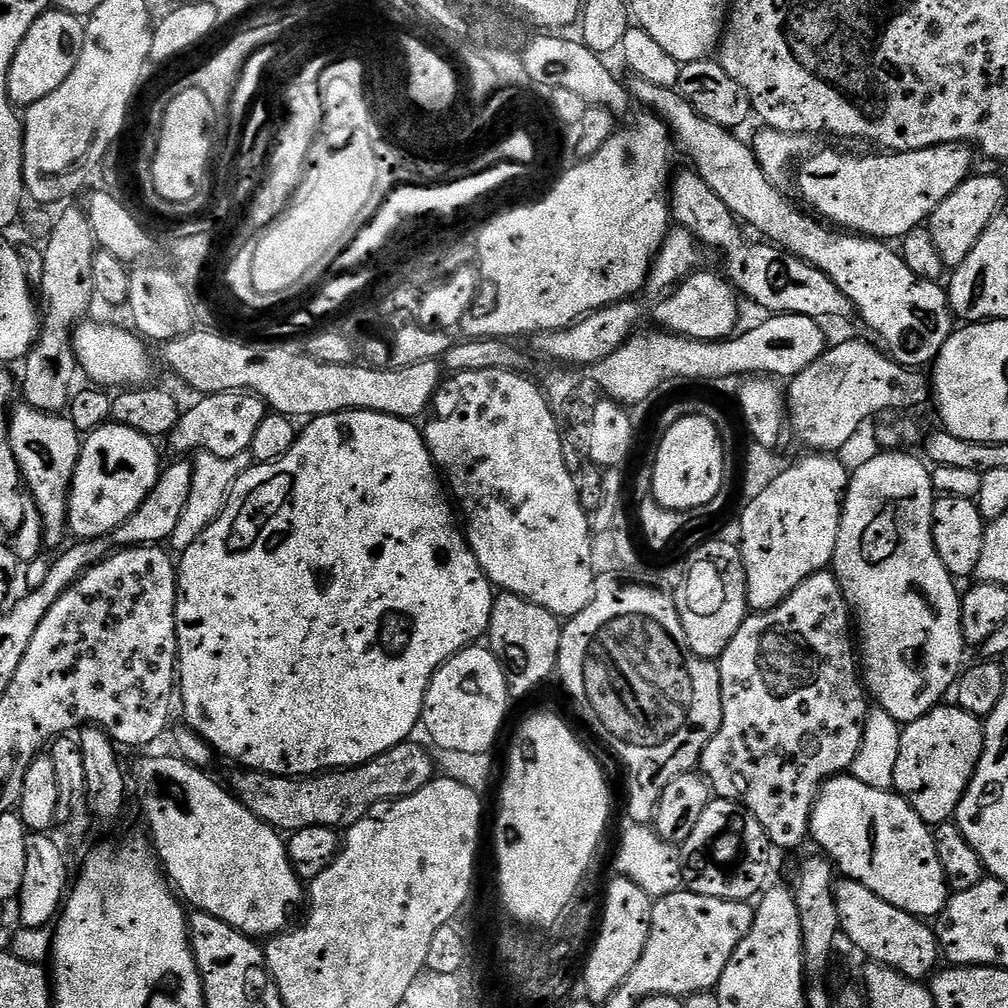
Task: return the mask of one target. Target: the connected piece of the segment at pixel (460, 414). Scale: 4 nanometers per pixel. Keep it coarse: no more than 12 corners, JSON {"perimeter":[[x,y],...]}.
{"perimeter":[[449,375],[424,440],[497,589],[592,600],[593,525],[541,385]]}

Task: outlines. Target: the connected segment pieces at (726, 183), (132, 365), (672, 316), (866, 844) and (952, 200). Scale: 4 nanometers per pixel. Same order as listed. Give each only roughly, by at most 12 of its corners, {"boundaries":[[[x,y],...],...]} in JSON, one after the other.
{"boundaries":[[[676,88],[630,91],[736,219],[822,270],[906,370],[954,331],[948,293],[885,241],[799,212],[747,139]],[[116,324],[77,327],[81,373],[124,390],[152,376],[149,345]],[[693,271],[663,297],[657,325],[690,340],[737,331],[738,293]],[[831,776],[808,819],[841,877],[911,916],[950,889],[899,792]],[[973,174],[926,221],[945,269],[966,262],[1005,207],[999,175]]]}

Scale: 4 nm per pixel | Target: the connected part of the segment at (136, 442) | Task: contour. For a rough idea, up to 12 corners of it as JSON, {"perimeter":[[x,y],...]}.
{"perimeter":[[87,433],[68,494],[77,541],[109,537],[159,482],[153,437]]}

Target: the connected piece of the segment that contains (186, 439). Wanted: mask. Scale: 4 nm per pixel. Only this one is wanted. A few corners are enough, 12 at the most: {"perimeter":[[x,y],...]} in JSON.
{"perimeter":[[214,392],[180,413],[178,454],[234,458],[266,415],[259,396]]}

